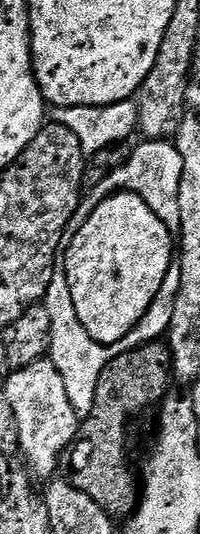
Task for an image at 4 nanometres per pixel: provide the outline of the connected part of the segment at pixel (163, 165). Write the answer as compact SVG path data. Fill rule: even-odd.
M144 140L142 144L132 153L131 157L107 177L97 182L95 186L86 190L84 198L80 201L73 219L69 221L68 227L62 235L60 248L66 250L70 247L73 237L79 233L87 219L98 205L109 196L117 192L130 191L138 194L153 213L163 221L164 225L173 235L180 231L181 209L180 209L180 183L181 172L184 166L181 153L177 151L174 142Z

